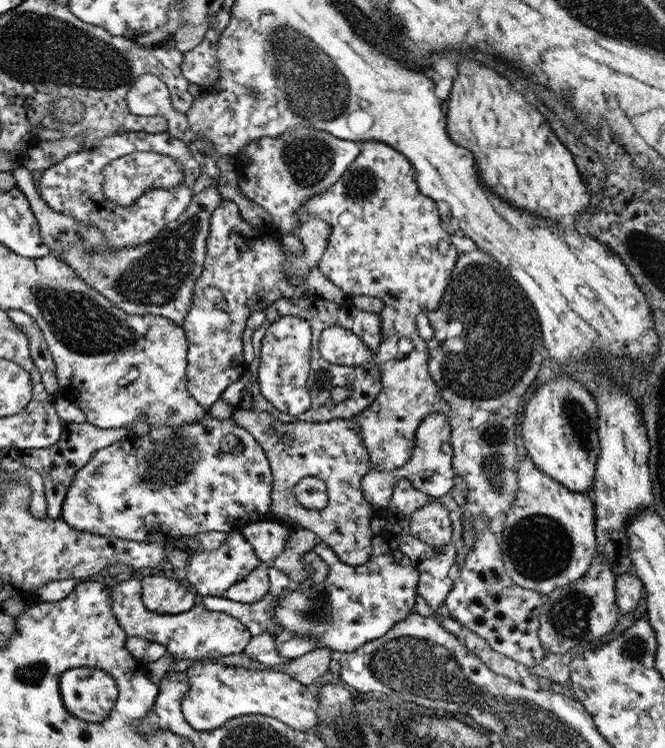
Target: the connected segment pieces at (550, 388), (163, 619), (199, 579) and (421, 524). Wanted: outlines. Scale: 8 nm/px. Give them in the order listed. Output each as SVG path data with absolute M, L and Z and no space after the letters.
M567 373L540 385L524 411L521 435L527 455L538 470L574 493L587 493L595 481L601 451L597 410L594 397Z
M138 576L118 583L111 588L110 602L118 624L127 636L145 638L167 648L167 652L180 660L211 659L242 653L252 638L250 631L237 618L194 605L181 614L158 614L148 610L141 599L141 582Z
M230 531L227 540L216 550L210 552L190 551L189 554L190 558L185 568L187 578L190 585L196 588L196 592L203 596L221 596L233 584L244 580L261 563L252 545L245 540L245 536L241 534L241 531Z
M430 501L411 513L410 535L433 547L441 547L451 542L453 533L448 510L441 502Z

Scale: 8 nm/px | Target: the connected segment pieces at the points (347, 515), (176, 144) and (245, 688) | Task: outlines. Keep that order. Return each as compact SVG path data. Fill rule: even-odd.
M236 408L231 417L238 426L247 430L256 439L271 466L273 481L270 493L269 517L273 519L277 517L279 522L280 519L287 518L291 522L297 522L299 526L303 526L306 530L311 530L321 541L324 541L334 550L342 562L350 566L358 566L368 562L373 551L372 541L374 534L370 529L373 508L362 494L361 482L369 473L371 464L367 448L360 438L355 418L334 418L328 422L295 420L287 423L281 421L281 416L274 418L266 411L240 408ZM304 477L318 477L326 483L329 499L327 505L322 507L322 510L310 510L300 506L297 498L292 494L294 486Z
M126 131L116 135L107 135L95 150L82 149L80 152L67 155L64 160L37 174L40 185L39 194L46 206L80 223L95 226L103 232L110 251L146 245L154 239L168 223L177 220L187 210L193 198L192 186L197 184L201 177L201 166L180 139L170 137L167 132L148 134L144 131ZM136 151L148 151L176 159L182 163L185 170L184 179L174 190L146 192L136 199L130 208L112 206L102 194L102 172L114 159Z
M199 662L190 666L188 693L184 695L181 709L184 719L195 730L215 731L232 718L248 714L276 718L294 730L311 732L318 725L316 700L312 687L306 687L288 674L276 670L246 670L242 666L225 666L216 662Z

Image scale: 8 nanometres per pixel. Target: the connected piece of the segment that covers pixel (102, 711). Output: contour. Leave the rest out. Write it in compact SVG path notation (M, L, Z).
M70 668L60 677L60 697L67 712L82 721L103 723L119 700L114 677L96 668Z

